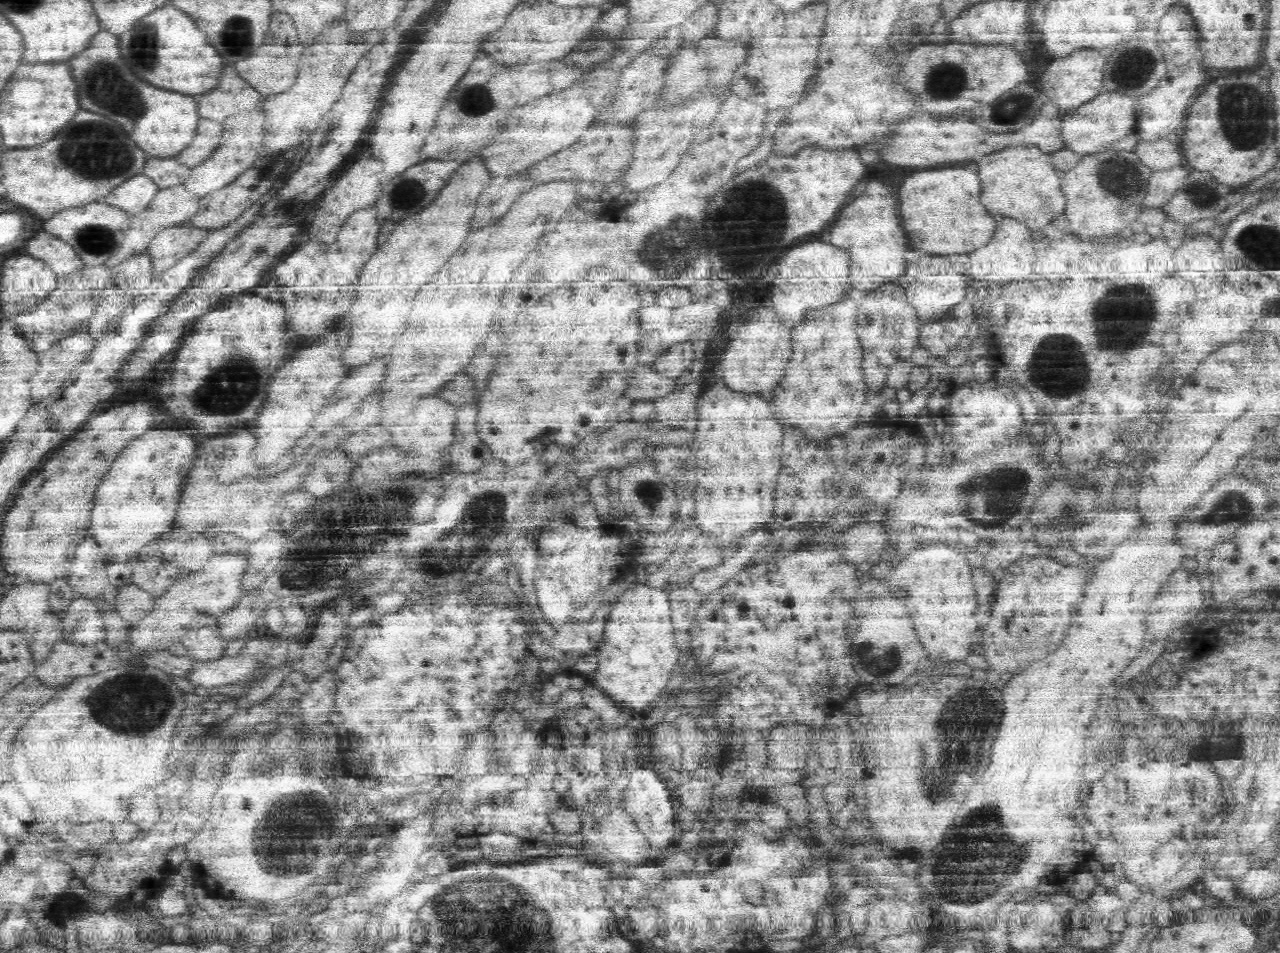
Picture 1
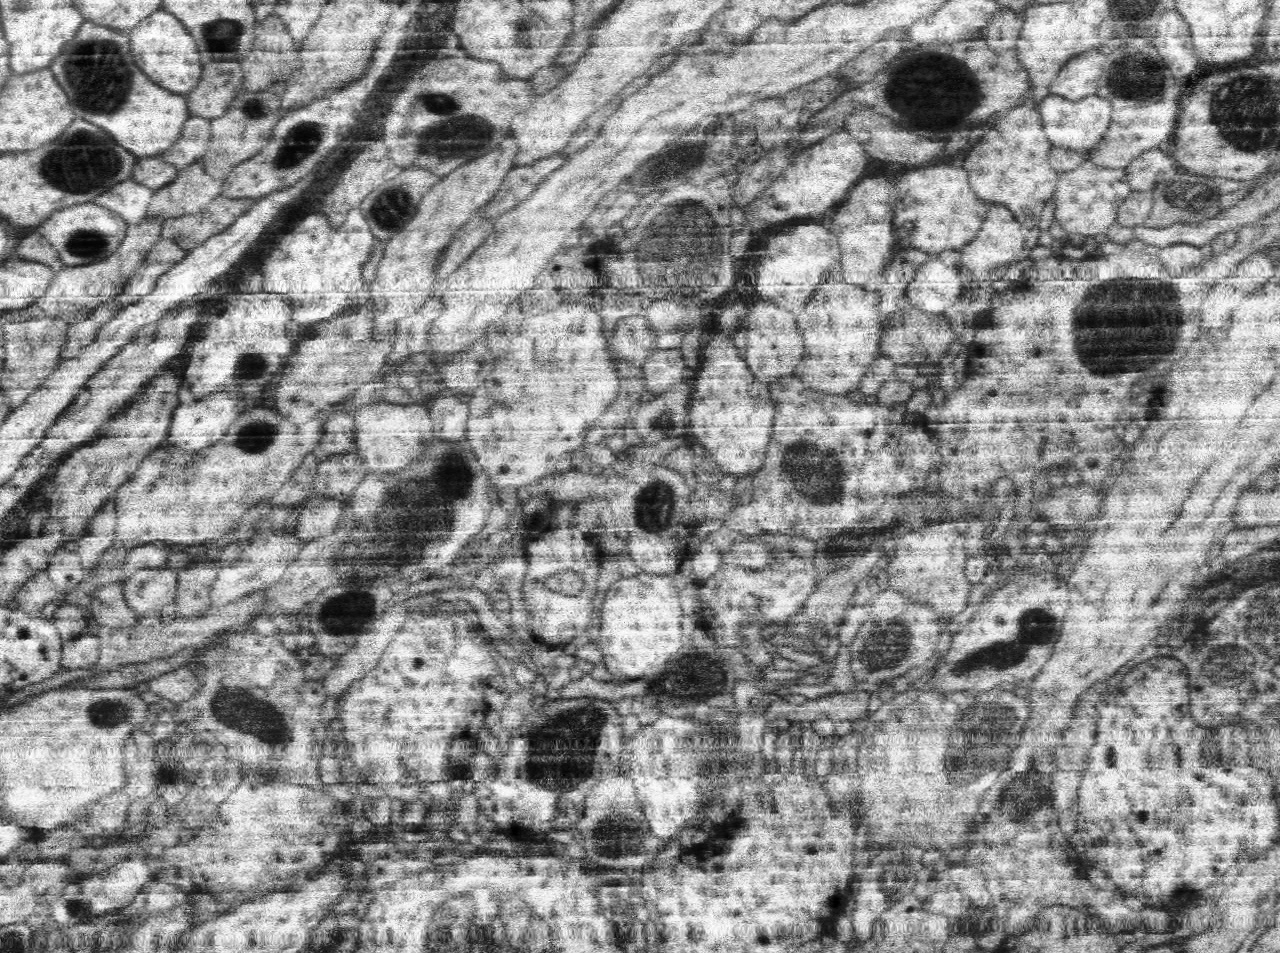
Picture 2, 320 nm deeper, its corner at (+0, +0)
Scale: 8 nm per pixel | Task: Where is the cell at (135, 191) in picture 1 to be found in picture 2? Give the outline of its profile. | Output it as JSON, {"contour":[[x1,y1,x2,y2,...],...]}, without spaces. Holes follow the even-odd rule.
{"contour":[[126,179,112,187,94,202,117,212,129,225,137,225,146,216,146,210,155,189]]}

